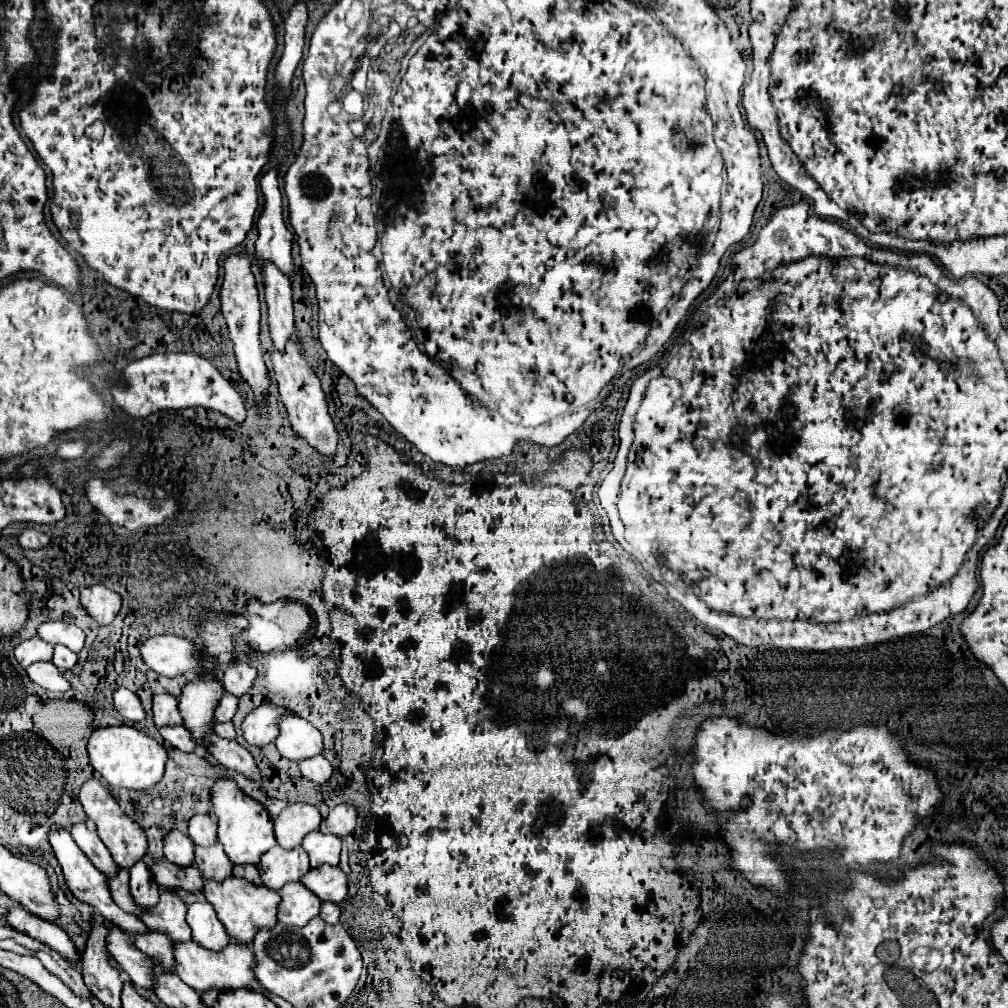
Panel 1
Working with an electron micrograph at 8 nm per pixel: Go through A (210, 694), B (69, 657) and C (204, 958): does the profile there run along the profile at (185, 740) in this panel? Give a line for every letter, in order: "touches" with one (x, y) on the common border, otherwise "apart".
A: touches (191, 736)
B: apart
C: apart

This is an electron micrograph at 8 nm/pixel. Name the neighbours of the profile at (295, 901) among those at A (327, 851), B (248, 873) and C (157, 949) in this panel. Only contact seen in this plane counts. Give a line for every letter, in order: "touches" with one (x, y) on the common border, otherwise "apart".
A: apart
B: apart
C: apart

